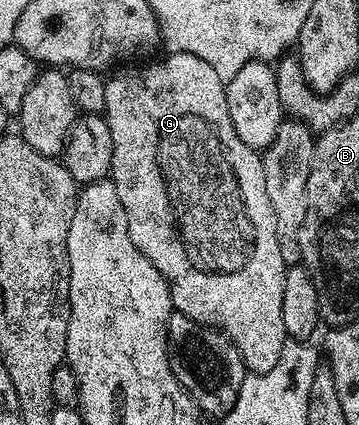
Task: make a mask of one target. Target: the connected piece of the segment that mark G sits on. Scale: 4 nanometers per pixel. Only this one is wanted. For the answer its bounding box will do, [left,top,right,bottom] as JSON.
[104,52,288,373]

